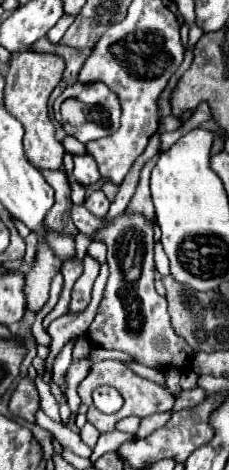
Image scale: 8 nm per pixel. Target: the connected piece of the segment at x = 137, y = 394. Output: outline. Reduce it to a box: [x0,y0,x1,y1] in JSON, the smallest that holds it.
[78,360,174,432]

